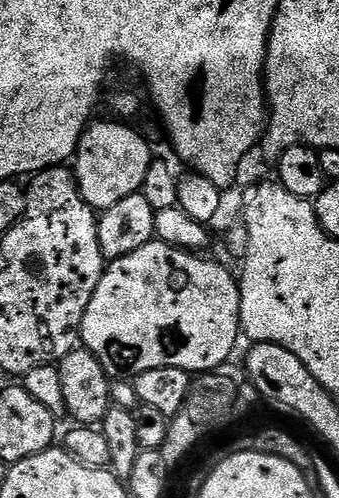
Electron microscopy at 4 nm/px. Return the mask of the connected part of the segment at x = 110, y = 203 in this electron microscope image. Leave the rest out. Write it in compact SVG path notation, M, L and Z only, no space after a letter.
M92 123L79 139L79 151L73 157L79 193L90 208L106 210L117 206L121 198L129 198L142 189L152 159L150 146L133 129L123 124Z

